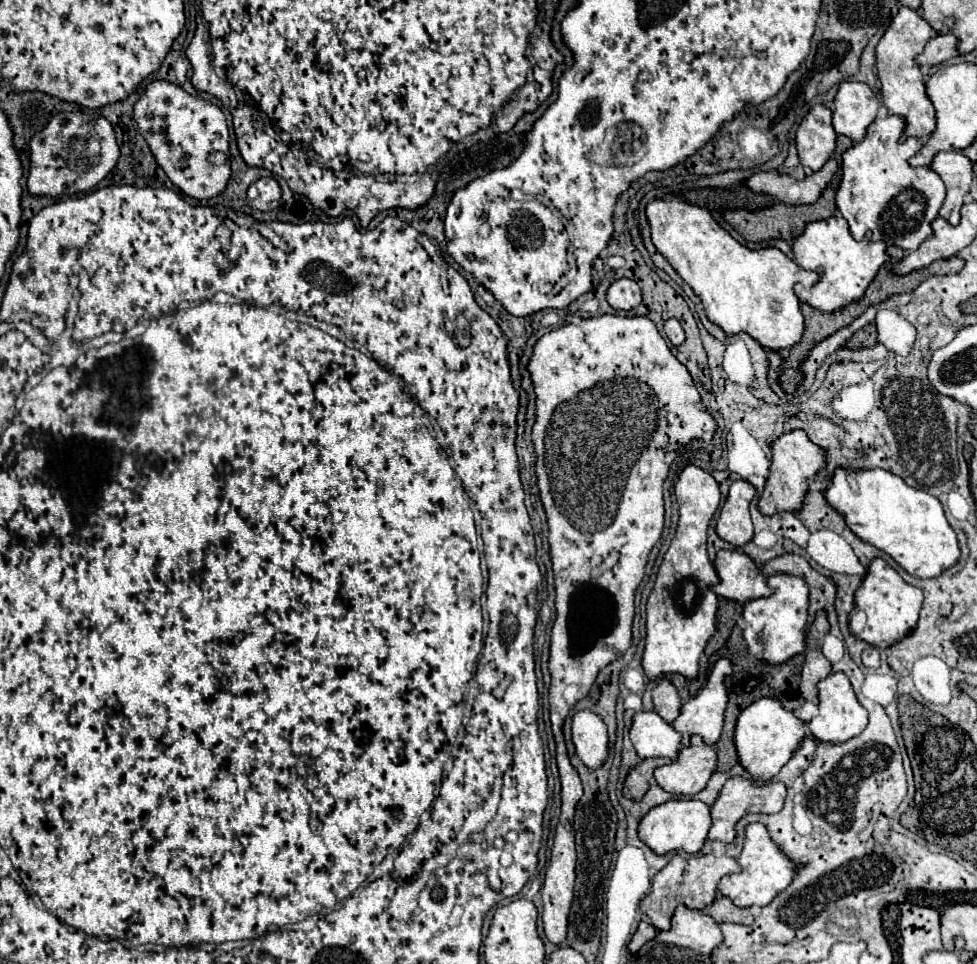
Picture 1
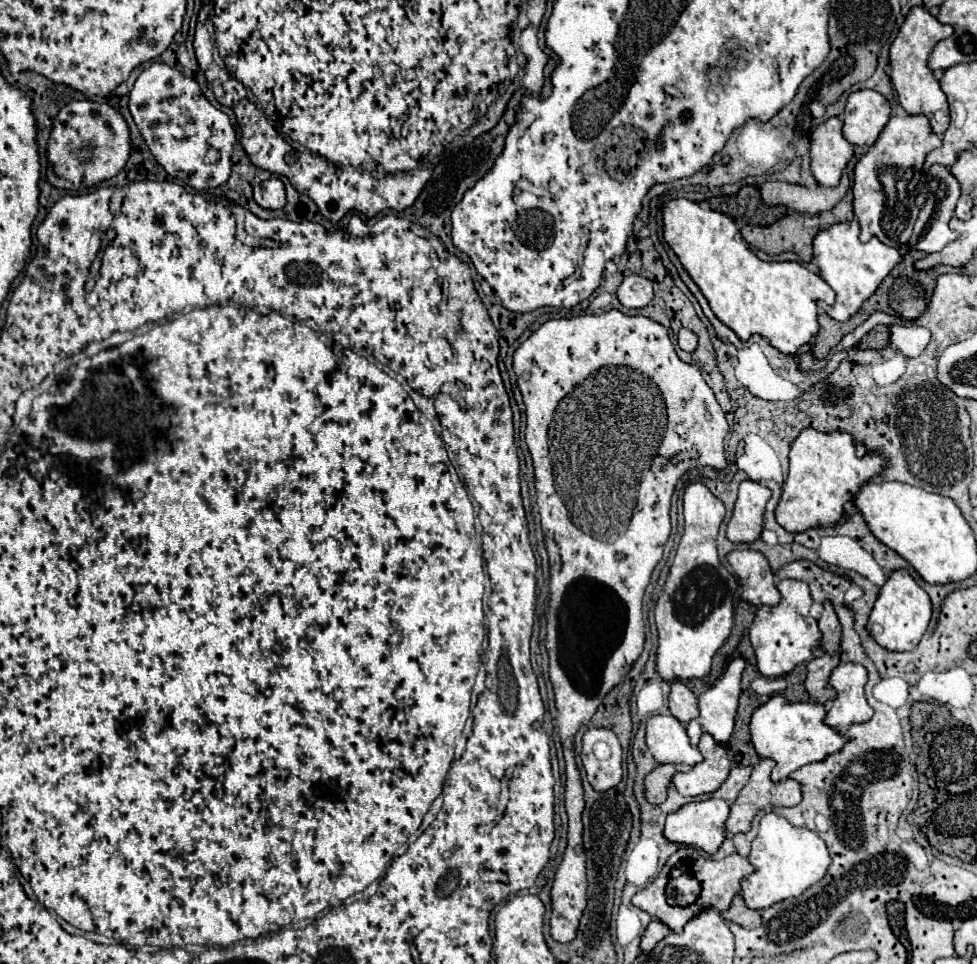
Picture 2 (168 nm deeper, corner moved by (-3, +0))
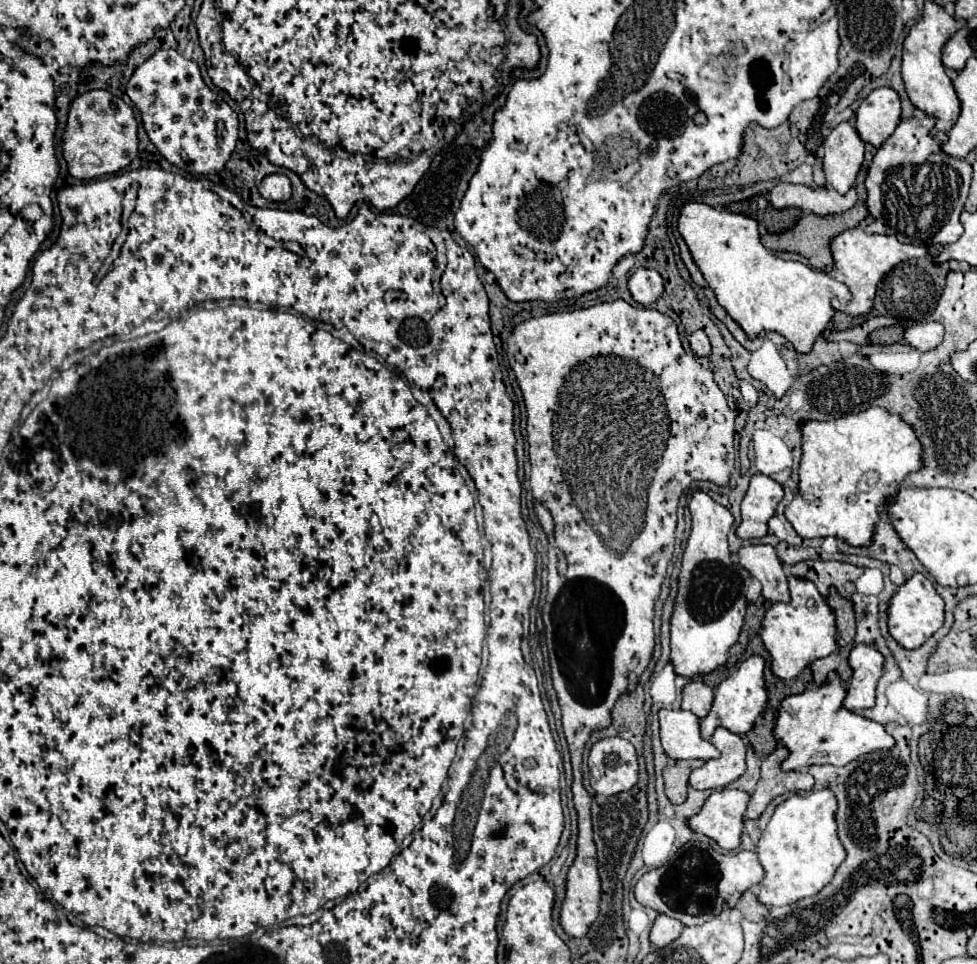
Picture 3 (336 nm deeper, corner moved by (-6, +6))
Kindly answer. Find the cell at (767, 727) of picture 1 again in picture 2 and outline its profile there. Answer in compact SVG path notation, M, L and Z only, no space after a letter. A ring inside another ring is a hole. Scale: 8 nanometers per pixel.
M772 696L766 704L762 704L750 722L752 744L756 752L764 758L772 758L776 762L772 770L772 780L786 780L794 770L806 766L810 762L822 762L826 756L840 752L846 746L846 736L842 736L836 728L824 724L826 708L814 700L810 702L788 702L784 696Z

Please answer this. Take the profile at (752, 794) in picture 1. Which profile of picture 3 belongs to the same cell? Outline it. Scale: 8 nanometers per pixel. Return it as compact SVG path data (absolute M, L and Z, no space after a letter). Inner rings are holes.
M777 746L777 750L767 756L761 764L761 778L751 792L749 806L745 812L745 820L759 818L767 804L781 794L787 792L809 792L813 788L813 776L809 772L783 772L781 762L785 760L787 750L783 746Z

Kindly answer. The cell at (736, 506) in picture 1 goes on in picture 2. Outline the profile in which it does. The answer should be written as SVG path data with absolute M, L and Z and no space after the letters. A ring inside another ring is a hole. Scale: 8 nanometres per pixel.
M744 480L740 482L738 500L734 506L732 520L728 522L726 536L738 544L752 544L760 538L762 522L764 522L764 508L770 500L770 488L754 482Z

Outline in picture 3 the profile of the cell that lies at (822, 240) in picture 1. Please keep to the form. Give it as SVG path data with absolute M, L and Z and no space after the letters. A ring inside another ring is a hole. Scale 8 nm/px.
M865 220L855 226L847 228L845 232L837 234L831 240L831 254L835 260L835 268L845 276L843 284L851 292L851 300L847 304L833 304L835 310L841 310L849 316L861 316L867 314L873 306L875 294L877 294L877 284L879 280L899 262L911 260L911 258L921 258L927 254L925 246L913 246L913 244L901 244L893 236L881 236L881 234L865 234Z

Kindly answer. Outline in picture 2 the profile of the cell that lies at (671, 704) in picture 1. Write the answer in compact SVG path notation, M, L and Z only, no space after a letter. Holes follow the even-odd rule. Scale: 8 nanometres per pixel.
M674 682L670 698L668 698L668 708L672 716L688 724L692 718L698 716L698 698L688 686L684 686L682 682Z

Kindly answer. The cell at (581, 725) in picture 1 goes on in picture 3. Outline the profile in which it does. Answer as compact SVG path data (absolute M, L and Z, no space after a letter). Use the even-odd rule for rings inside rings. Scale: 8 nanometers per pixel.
M613 736L597 740L589 750L589 782L597 794L619 794L637 782L637 756L631 742Z

